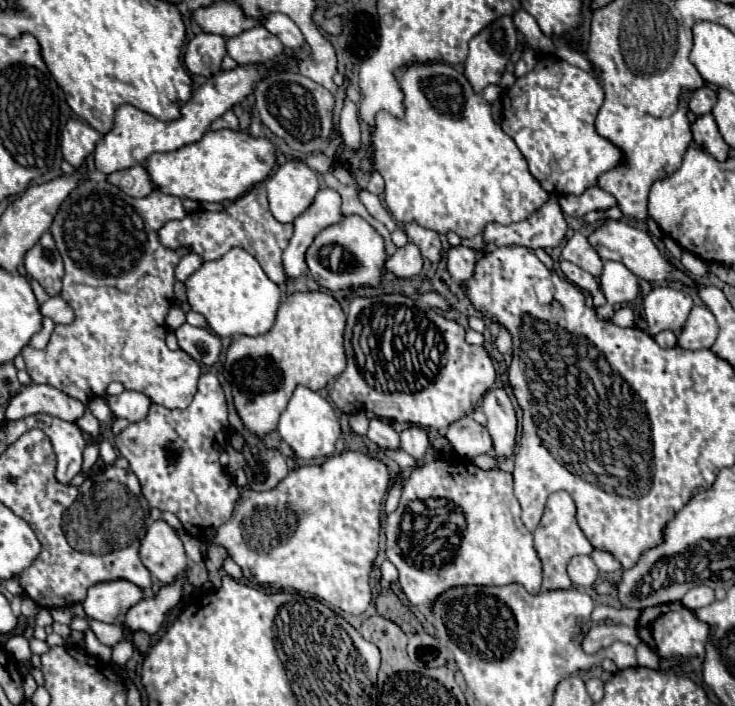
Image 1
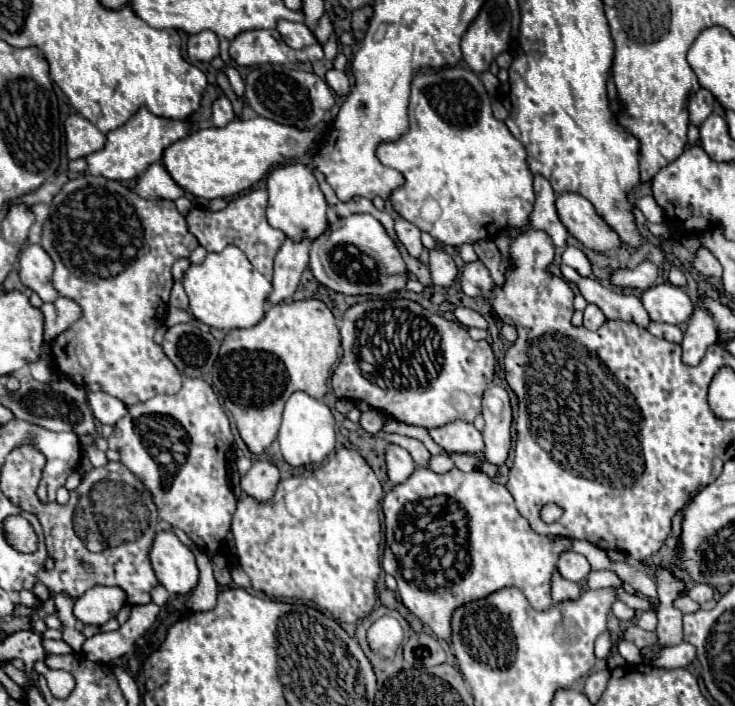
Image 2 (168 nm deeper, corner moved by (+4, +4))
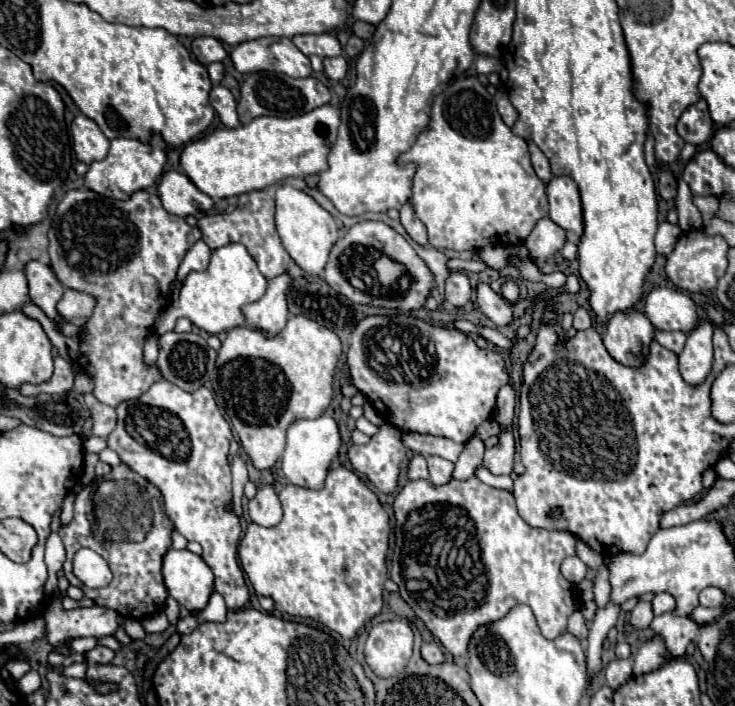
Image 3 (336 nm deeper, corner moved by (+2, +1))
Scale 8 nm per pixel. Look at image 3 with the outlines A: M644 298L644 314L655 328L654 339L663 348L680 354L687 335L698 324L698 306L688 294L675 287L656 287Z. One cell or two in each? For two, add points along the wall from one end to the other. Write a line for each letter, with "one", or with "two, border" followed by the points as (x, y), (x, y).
A: two, border (655, 329), (680, 330), (686, 335)

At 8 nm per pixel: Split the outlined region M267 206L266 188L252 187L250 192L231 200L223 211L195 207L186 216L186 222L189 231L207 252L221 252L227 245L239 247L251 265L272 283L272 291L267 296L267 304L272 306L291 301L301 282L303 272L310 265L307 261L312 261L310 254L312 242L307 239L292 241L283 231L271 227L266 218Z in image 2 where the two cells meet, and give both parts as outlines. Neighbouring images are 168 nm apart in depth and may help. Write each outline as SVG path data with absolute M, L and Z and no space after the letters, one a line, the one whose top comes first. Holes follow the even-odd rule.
M252 187L250 192L231 200L223 211L195 207L186 216L186 222L189 231L207 252L221 252L227 245L236 245L259 273L262 273L266 279L272 280L275 256L288 237L283 231L269 225L266 218L267 206L266 188Z
M285 239L275 256L272 280L272 291L267 296L268 306L279 305L291 301L292 295L301 282L301 276L309 267L307 261L312 261L310 246L307 239L295 242Z

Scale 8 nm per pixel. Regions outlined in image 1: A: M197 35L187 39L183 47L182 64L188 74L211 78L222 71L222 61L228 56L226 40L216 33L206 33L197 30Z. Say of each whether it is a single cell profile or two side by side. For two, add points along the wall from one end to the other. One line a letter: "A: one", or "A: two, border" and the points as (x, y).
A: one

